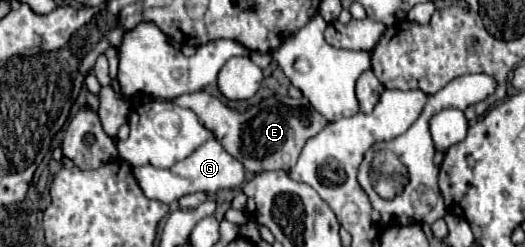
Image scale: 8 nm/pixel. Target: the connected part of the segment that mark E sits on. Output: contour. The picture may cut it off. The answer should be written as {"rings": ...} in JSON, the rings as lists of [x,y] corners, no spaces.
{"rings":[[[193,92],[193,94],[183,94],[173,100],[177,106],[191,108],[199,118],[201,124],[213,130],[215,138],[221,142],[221,146],[237,158],[245,170],[249,172],[265,172],[265,170],[289,170],[297,158],[299,152],[303,150],[305,142],[313,136],[319,134],[327,120],[309,104],[307,98],[267,98],[261,100],[257,106],[247,108],[245,112],[237,112],[229,106],[225,106],[219,98],[207,94],[207,92]]]}

